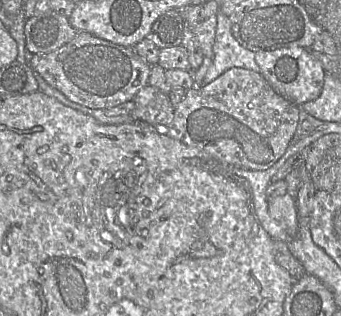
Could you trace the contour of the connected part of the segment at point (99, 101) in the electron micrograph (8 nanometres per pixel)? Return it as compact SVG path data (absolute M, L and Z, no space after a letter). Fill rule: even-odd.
M84 31L78 32L70 42L55 51L30 56L28 64L34 73L40 75L50 86L74 103L100 110L131 101L140 89L148 85L152 68L137 54L134 47L118 45Z

